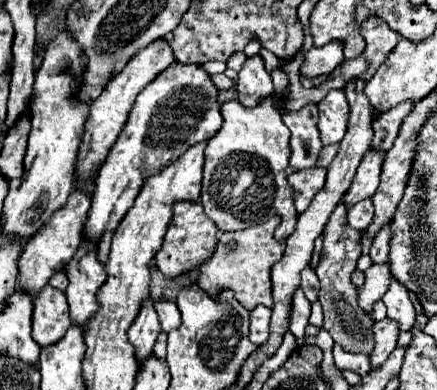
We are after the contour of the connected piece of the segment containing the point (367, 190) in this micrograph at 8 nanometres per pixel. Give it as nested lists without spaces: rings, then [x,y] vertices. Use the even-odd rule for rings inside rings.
[[[376,150],[366,152],[366,156],[362,158],[362,162],[356,170],[356,176],[354,176],[354,182],[352,182],[350,190],[342,198],[346,208],[352,208],[356,202],[374,196],[374,192],[380,184],[382,160],[384,160],[384,152],[376,152]]]

